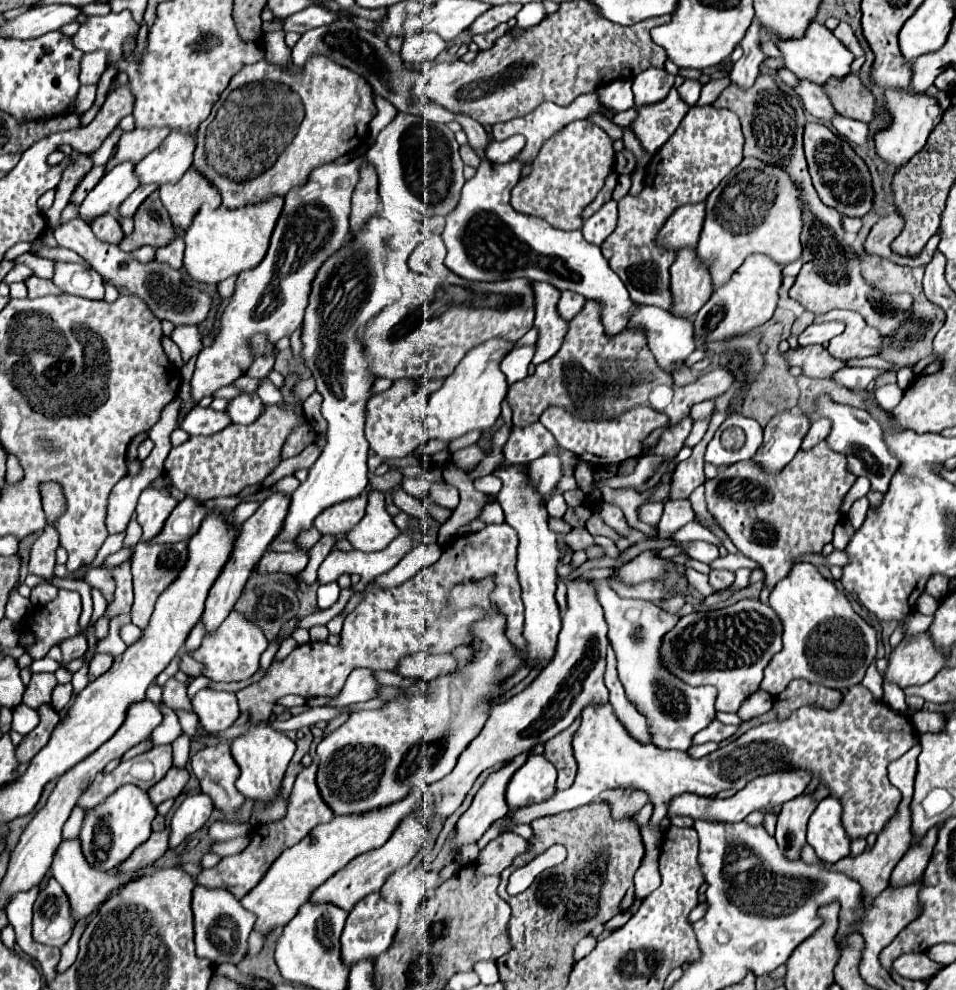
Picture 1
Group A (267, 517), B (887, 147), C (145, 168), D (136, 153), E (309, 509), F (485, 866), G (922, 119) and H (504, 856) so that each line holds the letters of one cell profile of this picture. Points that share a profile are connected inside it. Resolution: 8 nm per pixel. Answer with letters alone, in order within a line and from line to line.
A
B G
C
D
E
F H

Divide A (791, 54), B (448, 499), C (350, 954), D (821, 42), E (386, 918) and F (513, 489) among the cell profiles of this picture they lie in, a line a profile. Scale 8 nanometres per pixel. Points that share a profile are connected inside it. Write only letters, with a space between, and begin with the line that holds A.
A D
B
C E
F

